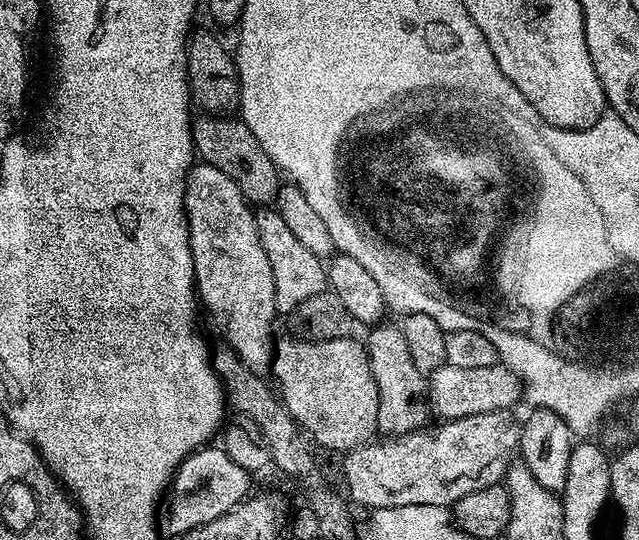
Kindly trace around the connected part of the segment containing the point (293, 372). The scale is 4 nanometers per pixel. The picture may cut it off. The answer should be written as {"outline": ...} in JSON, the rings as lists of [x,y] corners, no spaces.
{"outline":[[[281,336],[275,342],[275,353],[270,370],[271,376],[276,376],[274,385],[278,390],[280,400],[288,409],[288,413],[317,446],[320,444],[325,445],[328,449],[351,451],[369,444],[378,433],[376,428],[378,423],[378,383],[374,379],[374,371],[370,365],[365,342],[356,341],[357,339],[352,337],[330,339],[329,341],[309,341],[292,337],[282,338]]]}

